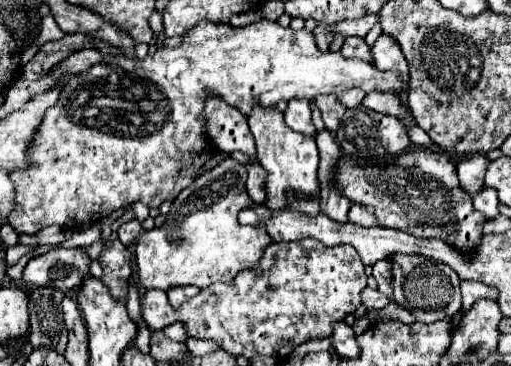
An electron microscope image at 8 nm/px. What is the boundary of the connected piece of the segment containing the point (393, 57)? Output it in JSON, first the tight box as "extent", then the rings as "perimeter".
{"extent":[372,34,408,82],"perimeter":[[[380,34],[376,44],[372,44],[372,54],[376,68],[394,70],[404,82],[408,80],[408,62],[404,60],[404,54],[400,52],[400,46],[396,44],[396,40],[392,40],[392,36]]]}

